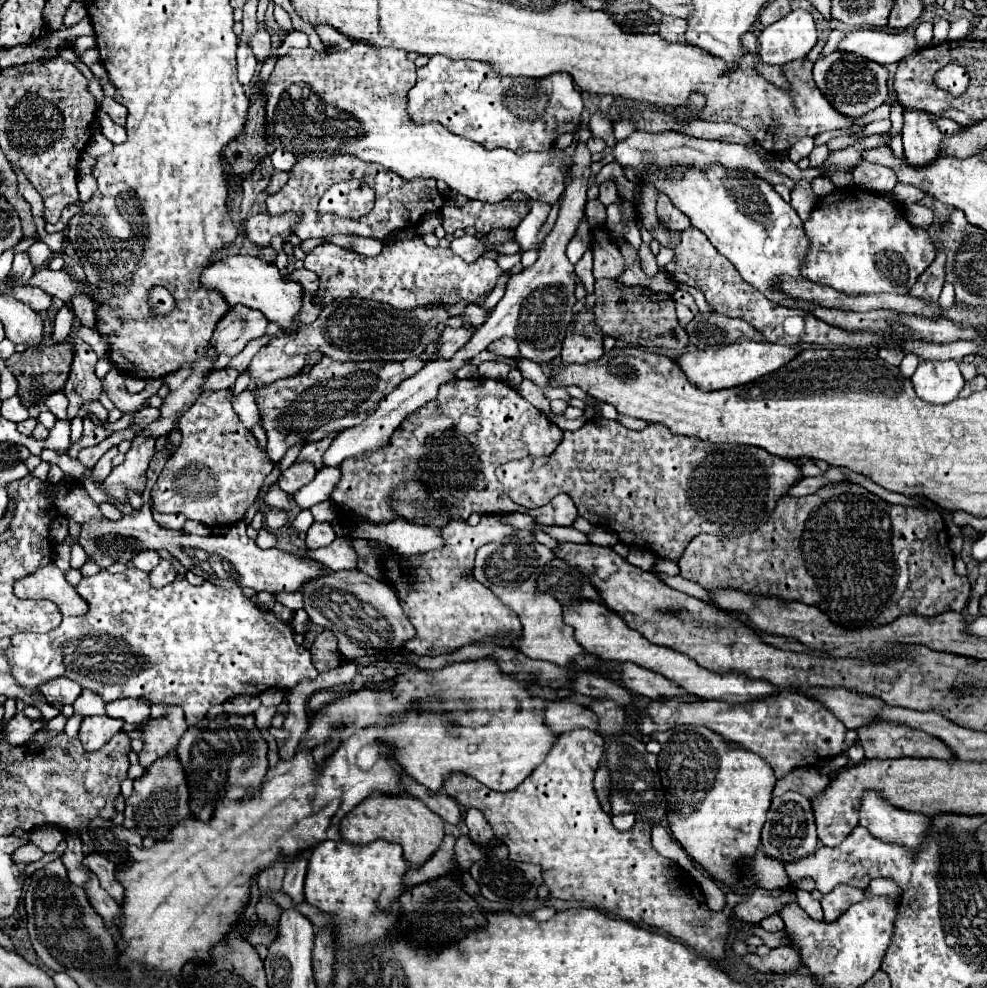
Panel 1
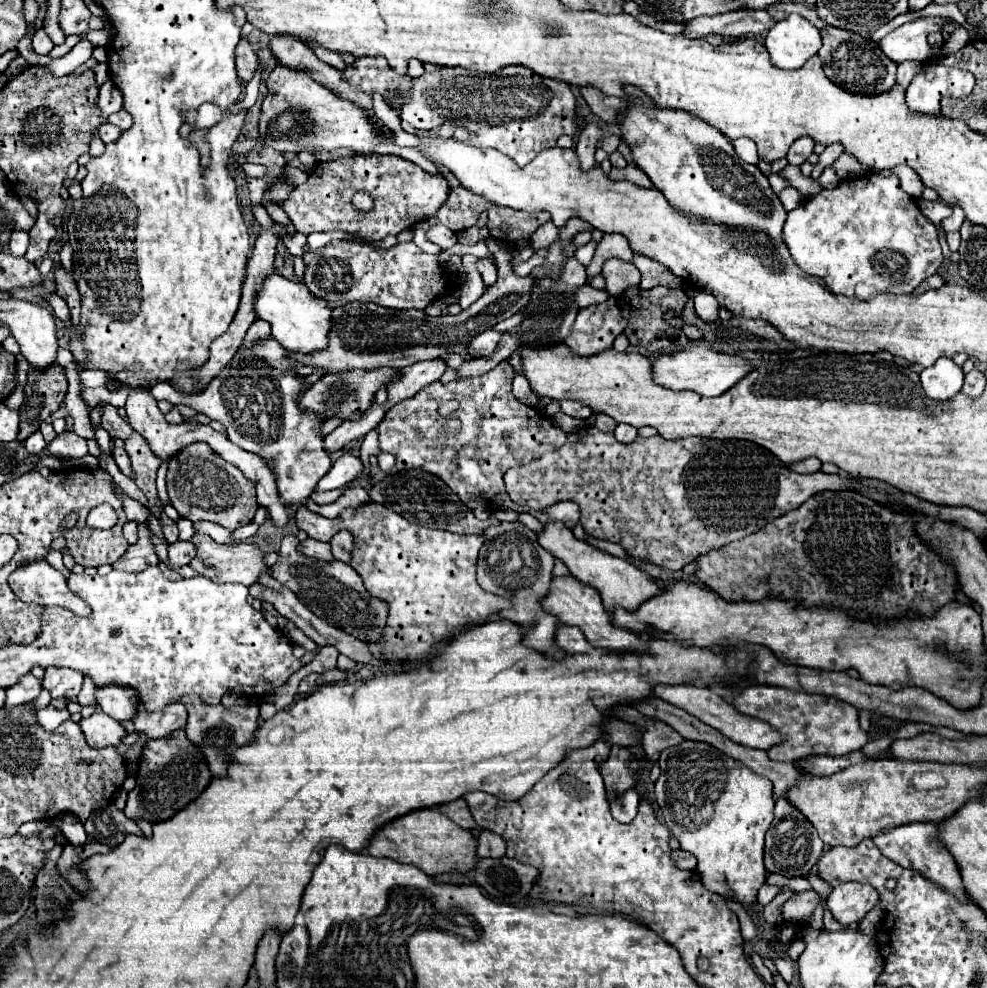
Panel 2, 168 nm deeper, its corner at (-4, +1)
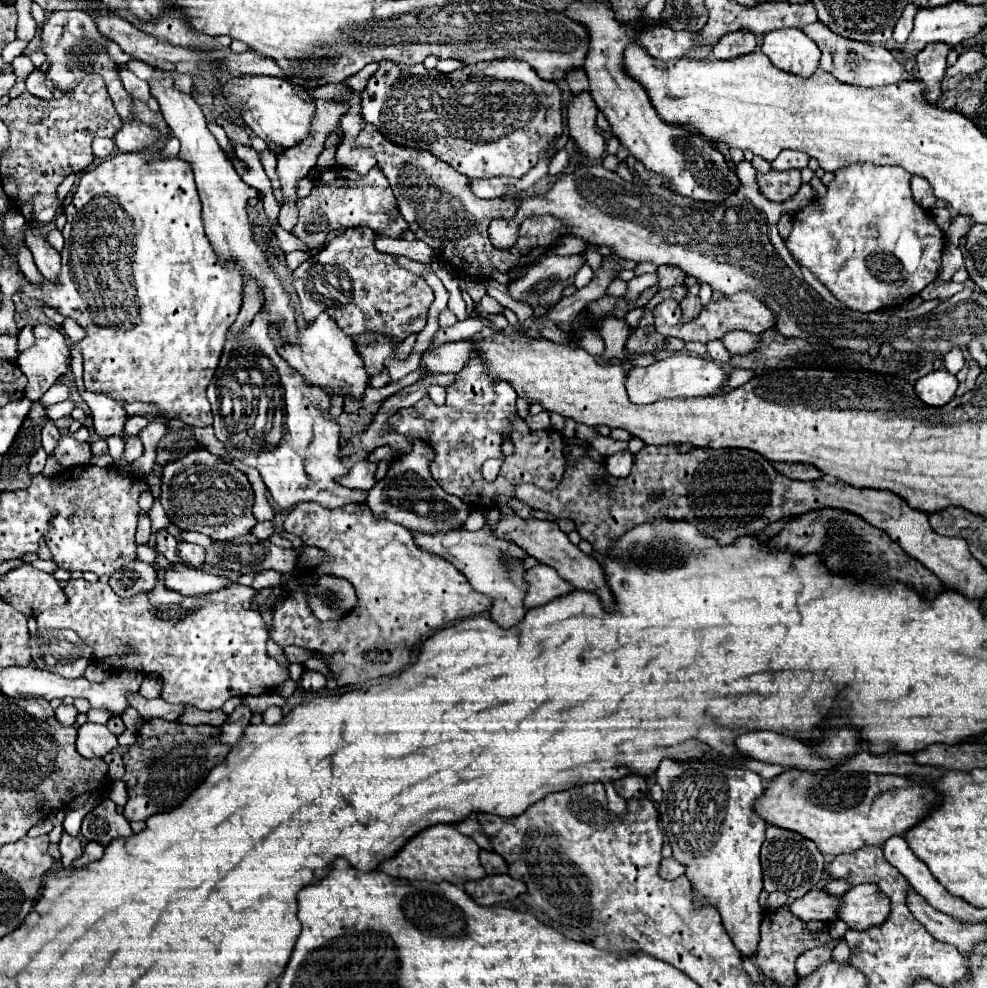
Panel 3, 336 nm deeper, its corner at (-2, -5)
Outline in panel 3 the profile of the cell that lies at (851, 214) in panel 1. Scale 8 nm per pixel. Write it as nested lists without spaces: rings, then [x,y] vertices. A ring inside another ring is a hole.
[[[853,163],[835,173],[825,197],[811,201],[805,209],[793,215],[793,229],[785,239],[787,249],[833,293],[837,301],[849,309],[877,311],[883,307],[903,305],[937,277],[945,237],[933,217],[913,201],[909,179],[911,173],[901,167]]]

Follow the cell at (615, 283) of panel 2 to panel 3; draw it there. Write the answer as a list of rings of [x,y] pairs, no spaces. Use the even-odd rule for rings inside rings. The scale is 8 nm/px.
[[[647,273],[647,275],[641,275],[641,277],[633,277],[631,281],[627,281],[627,293],[623,295],[623,299],[629,301],[629,303],[635,303],[639,299],[639,295],[645,289],[653,287],[655,283],[657,283],[657,275],[655,273]]]

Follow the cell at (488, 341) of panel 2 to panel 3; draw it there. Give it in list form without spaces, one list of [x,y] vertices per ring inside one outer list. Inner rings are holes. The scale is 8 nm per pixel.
[[[471,341],[445,343],[443,347],[431,351],[427,359],[421,359],[421,365],[425,365],[429,373],[459,373],[475,355],[477,347]]]

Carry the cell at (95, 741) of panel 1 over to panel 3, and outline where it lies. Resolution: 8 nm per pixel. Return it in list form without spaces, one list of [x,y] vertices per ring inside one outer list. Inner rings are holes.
[[[85,723],[79,727],[77,733],[77,751],[91,759],[91,757],[105,757],[113,749],[117,749],[117,737],[105,727],[97,723]]]

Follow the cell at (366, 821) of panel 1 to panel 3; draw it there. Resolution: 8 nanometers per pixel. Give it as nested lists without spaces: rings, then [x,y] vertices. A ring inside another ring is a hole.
[[[445,823],[431,825],[419,831],[417,835],[413,835],[393,857],[379,863],[379,871],[399,879],[419,879],[419,881],[431,881],[431,883],[449,881],[455,885],[459,883],[463,885],[473,879],[483,879],[485,875],[479,863],[477,843],[471,837],[455,831],[453,825],[445,825]],[[459,875],[461,875],[461,881],[459,881]]]

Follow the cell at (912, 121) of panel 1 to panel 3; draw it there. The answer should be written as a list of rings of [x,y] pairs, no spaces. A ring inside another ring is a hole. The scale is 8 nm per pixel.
[[[929,43],[923,51],[919,51],[919,55],[915,57],[917,63],[917,79],[923,83],[923,101],[935,105],[941,95],[941,83],[945,79],[945,69],[947,69],[947,51],[951,49],[951,45],[945,43]]]

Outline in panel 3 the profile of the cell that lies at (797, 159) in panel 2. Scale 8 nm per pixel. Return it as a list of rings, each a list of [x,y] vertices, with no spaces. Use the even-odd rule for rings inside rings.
[[[781,151],[781,155],[771,163],[771,167],[775,171],[789,171],[789,169],[803,169],[807,167],[807,161],[809,161],[809,155],[807,153],[801,153],[801,151]]]

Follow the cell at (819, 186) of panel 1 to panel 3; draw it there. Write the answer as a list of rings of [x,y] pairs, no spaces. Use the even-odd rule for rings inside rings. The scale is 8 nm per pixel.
[[[771,171],[767,175],[757,173],[757,183],[761,187],[761,193],[769,201],[783,203],[785,199],[791,199],[799,187],[801,187],[801,173],[799,171]]]

